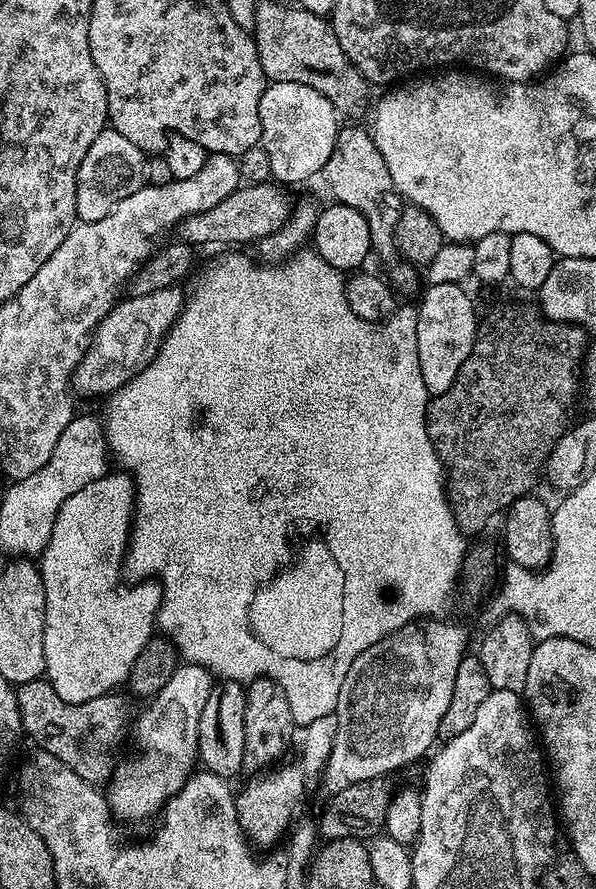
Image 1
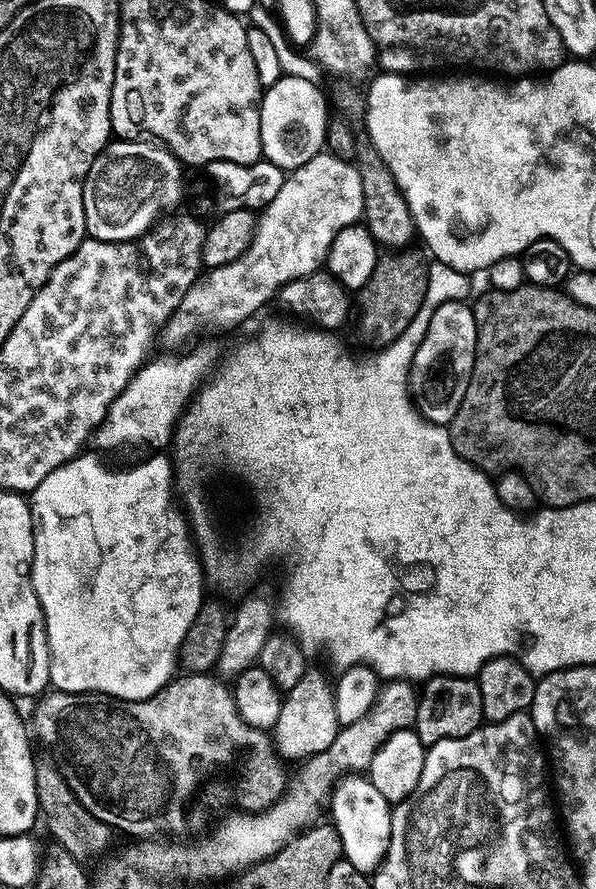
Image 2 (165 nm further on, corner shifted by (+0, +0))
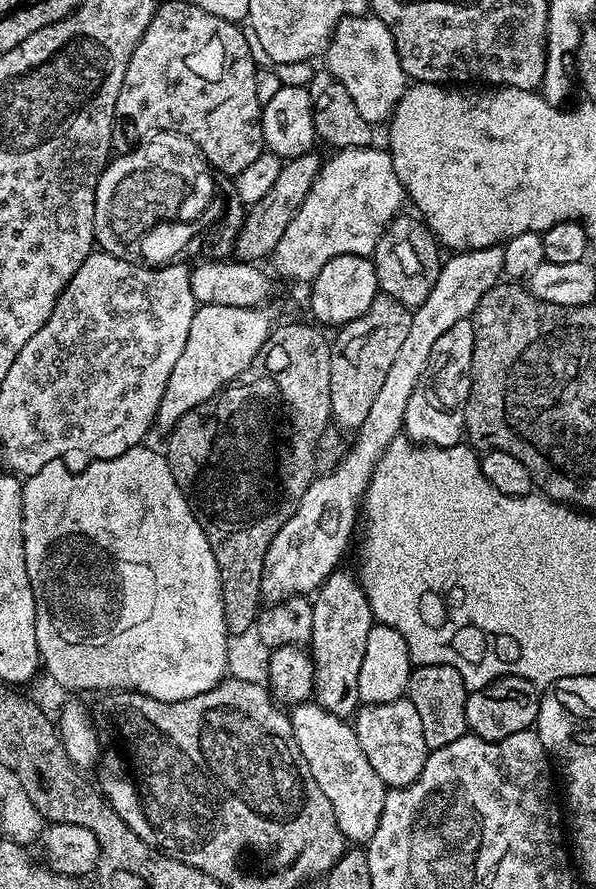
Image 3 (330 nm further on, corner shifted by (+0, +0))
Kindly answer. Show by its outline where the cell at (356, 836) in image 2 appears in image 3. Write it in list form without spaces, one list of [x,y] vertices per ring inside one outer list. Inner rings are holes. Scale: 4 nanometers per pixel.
[[[314,702],[295,705],[291,709],[290,719],[294,738],[302,750],[302,758],[306,758],[306,766],[310,766],[314,782],[318,782],[318,790],[330,798],[330,806],[334,806],[334,818],[345,841],[371,840],[382,818],[386,785],[382,778],[378,778],[378,774],[374,774],[370,758],[362,754],[355,727],[347,719],[330,714]]]

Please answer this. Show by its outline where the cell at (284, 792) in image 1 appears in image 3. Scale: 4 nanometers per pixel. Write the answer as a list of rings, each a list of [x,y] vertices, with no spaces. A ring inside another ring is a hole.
[[[337,570],[320,585],[311,601],[314,620],[313,634],[310,641],[310,655],[312,664],[316,668],[314,674],[314,686],[312,696],[314,703],[320,708],[325,708],[330,714],[341,718],[355,717],[361,707],[360,695],[358,694],[358,673],[362,667],[362,657],[366,655],[366,638],[374,627],[372,611],[368,605],[368,599],[360,581],[355,575],[352,576],[345,570]]]

